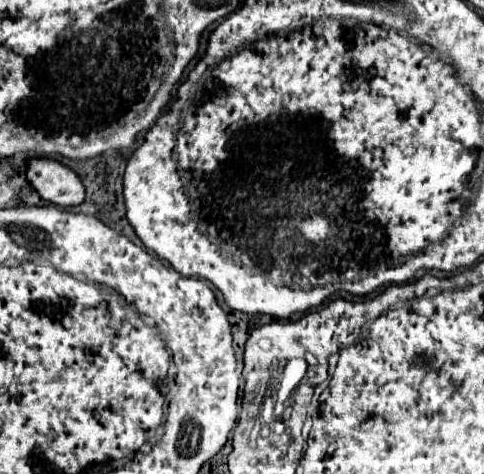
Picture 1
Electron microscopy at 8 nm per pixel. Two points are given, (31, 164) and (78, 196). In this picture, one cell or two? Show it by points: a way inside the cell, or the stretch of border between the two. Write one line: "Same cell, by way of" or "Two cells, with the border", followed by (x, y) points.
Same cell, by way of (71, 185)

